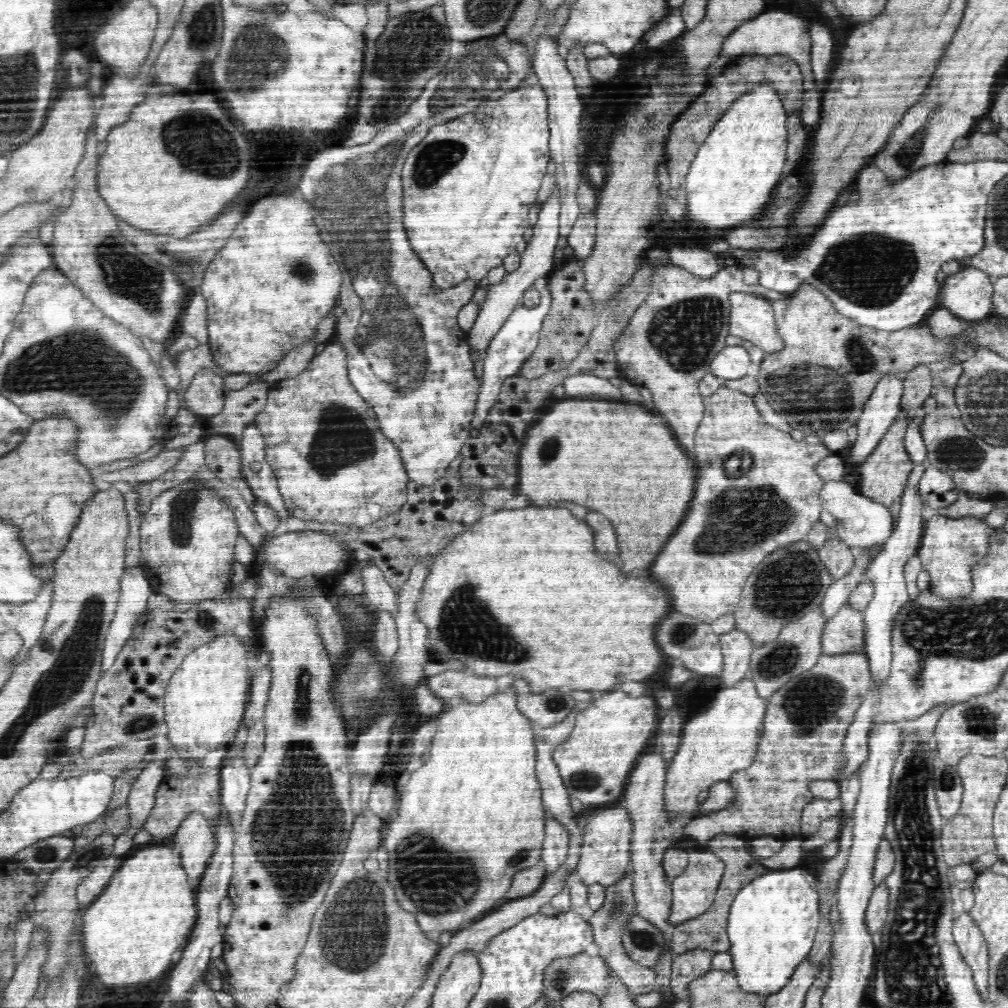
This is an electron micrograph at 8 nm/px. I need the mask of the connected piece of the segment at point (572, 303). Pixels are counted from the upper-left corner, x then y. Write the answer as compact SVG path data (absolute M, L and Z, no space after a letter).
M579 259L564 261L564 266L549 276L551 309L543 320L537 347L530 358L524 362L518 375L532 380L547 372L562 370L576 358L581 348L587 345L592 329L596 326L598 312L594 310L594 303L584 288L582 265L582 260Z

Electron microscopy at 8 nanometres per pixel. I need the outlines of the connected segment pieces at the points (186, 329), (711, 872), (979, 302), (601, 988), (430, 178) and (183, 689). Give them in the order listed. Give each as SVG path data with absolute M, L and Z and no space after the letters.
M194 291L194 296L189 300L188 308L184 310L179 319L183 334L188 333L196 338L199 344L207 343L209 334L207 331L208 317L206 300L200 296L199 291Z
M692 851L687 853L689 858L687 867L680 876L673 877L671 882L673 897L668 923L674 927L687 922L686 920L700 916L710 908L721 884L721 878L725 873L725 863L713 851Z
M962 265L960 270L950 275L941 285L940 306L954 316L965 321L977 321L992 315L993 284L986 272L972 266Z
M585 952L574 954L574 956L564 956L564 958L554 959L548 968L544 970L544 994L542 996L548 1000L562 1000L569 994L576 992L590 992L596 994L601 999L606 994L606 988L610 984L610 970L606 961L600 956L589 956Z
M542 83L518 86L448 124L434 126L410 152L402 168L404 231L414 253L430 273L431 288L450 289L464 281L478 283L489 270L500 266L506 256L517 252L516 246L524 239L526 230L502 230L508 228L504 226L504 216L518 216L516 210L520 206L536 203L551 158L548 108L548 95Z
M219 635L210 643L196 648L186 656L183 664L170 678L165 690L165 718L167 737L176 750L175 756L184 759L202 759L218 746L230 746L242 724L249 702L249 671L246 664L248 650L236 636Z

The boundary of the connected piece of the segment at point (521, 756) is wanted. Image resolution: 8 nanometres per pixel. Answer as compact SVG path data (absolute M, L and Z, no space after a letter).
M517 688L506 690L483 700L482 704L464 704L456 710L444 712L437 716L439 720L438 732L434 736L432 744L428 746L428 760L422 768L418 768L414 774L410 774L406 786L400 792L400 804L398 804L398 820L392 820L387 824L381 835L384 848L390 854L390 882L394 882L394 890L398 890L398 902L406 906L412 914L418 914L418 925L425 932L425 937L437 942L444 931L456 932L468 927L472 922L485 917L493 909L504 901L506 893L512 885L516 873L526 870L530 866L536 866L541 860L541 852L545 839L546 811L543 806L541 784L538 786L534 764L536 764L536 748L534 748L533 720L526 719L517 703Z

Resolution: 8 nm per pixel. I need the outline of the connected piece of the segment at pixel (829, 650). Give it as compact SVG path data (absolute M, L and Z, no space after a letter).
M850 602L844 603L834 618L829 618L821 636L822 653L831 657L849 654L864 654L865 623L864 611Z

